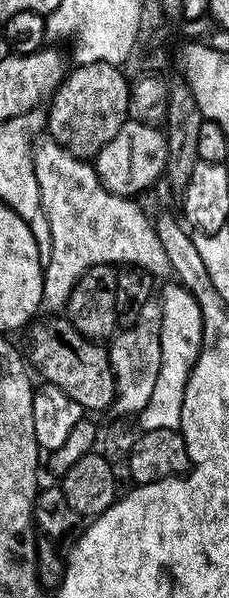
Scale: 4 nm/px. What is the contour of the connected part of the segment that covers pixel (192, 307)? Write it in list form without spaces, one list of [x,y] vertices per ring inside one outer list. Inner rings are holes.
[[[170,281],[162,291],[160,288],[159,298],[163,313],[159,378],[155,381],[155,390],[151,392],[151,401],[147,401],[147,405],[141,410],[141,431],[180,428],[187,377],[201,352],[201,306],[192,291]]]

